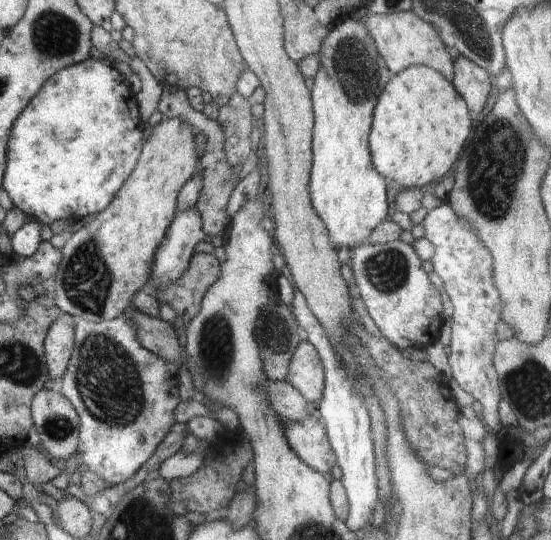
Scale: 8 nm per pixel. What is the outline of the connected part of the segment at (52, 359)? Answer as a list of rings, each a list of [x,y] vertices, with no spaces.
[[[63,314],[51,327],[44,341],[44,358],[48,376],[58,383],[68,368],[74,346],[74,326],[76,320]]]

